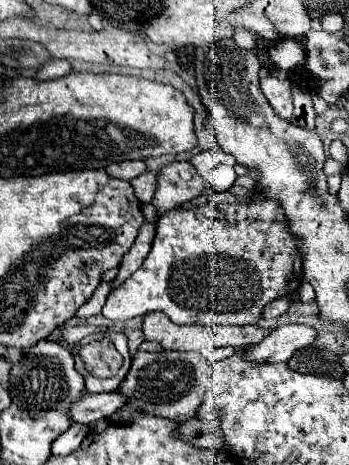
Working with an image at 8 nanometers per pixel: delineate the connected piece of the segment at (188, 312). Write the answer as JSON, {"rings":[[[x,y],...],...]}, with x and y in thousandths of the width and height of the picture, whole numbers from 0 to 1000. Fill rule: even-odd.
{"rings":[[[587,434],[553,447],[501,447],[456,469],[438,533],[410,572],[330,628],[312,632],[295,680],[370,688],[433,667],[461,667],[501,697],[736,697],[754,658],[788,641],[851,628],[868,606],[857,542],[822,499],[799,499],[799,439],[628,439]]]}

